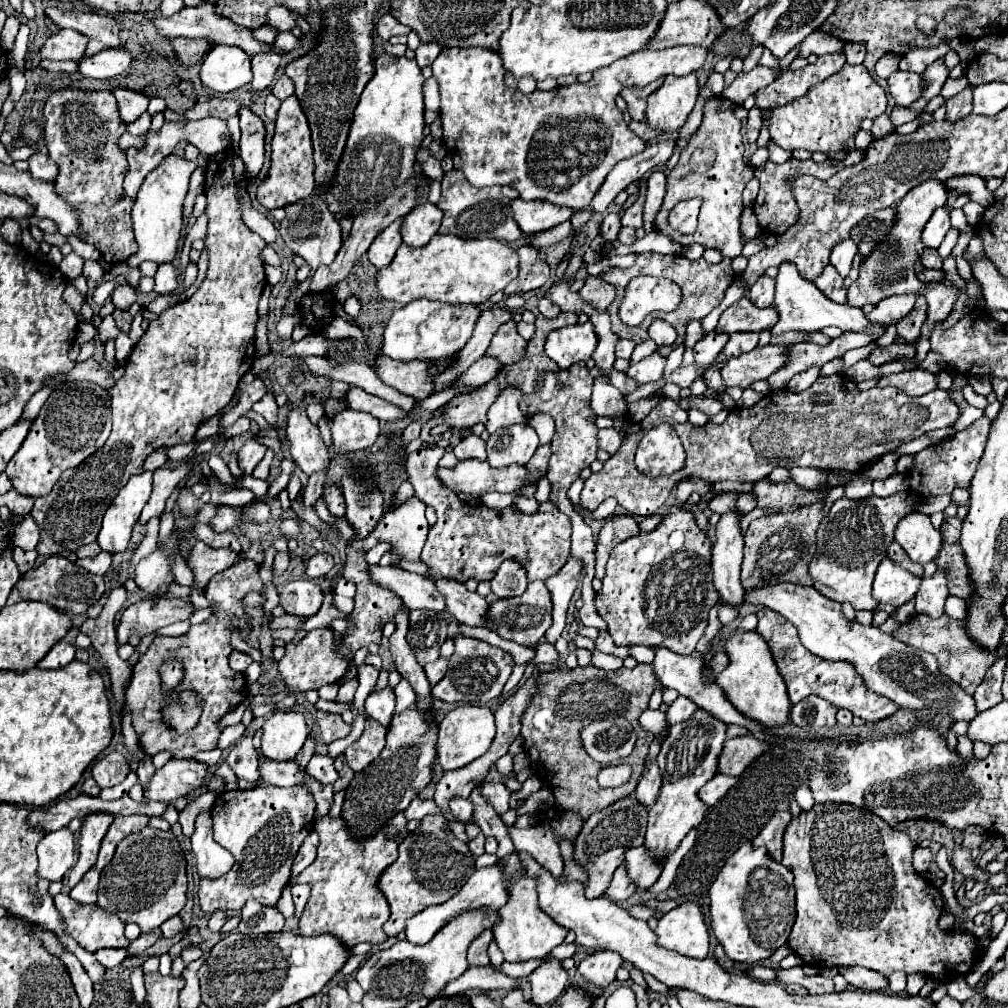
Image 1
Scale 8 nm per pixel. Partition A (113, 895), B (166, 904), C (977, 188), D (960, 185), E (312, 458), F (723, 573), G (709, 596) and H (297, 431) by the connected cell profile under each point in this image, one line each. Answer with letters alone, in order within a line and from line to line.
A B
C D
E H
F
G

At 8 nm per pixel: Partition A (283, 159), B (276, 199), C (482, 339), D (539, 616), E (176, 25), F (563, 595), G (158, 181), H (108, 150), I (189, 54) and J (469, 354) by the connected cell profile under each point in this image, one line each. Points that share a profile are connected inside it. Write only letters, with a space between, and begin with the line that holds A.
A B
C J
D
E
F
G
H
I

